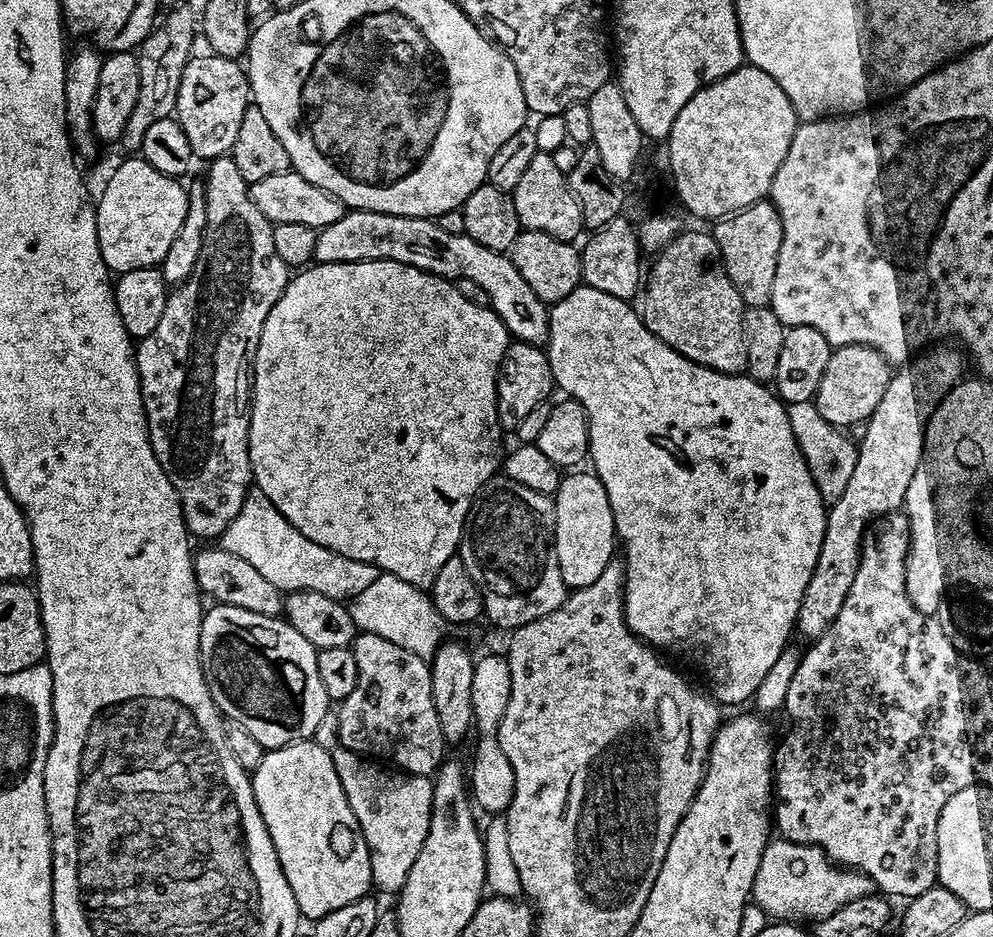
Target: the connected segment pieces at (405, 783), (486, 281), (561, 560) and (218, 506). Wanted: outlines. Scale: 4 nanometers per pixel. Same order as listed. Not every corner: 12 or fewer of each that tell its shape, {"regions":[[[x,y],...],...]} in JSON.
{"regions":[[[347,746],[334,770],[372,883],[399,893],[430,830],[432,780]],[[348,210],[317,264],[389,260],[482,286],[509,337],[548,343],[549,305],[511,255],[427,216]],[[591,471],[554,494],[556,553],[569,589],[614,558],[610,498]],[[231,155],[190,278],[134,348],[193,537],[253,483],[250,369],[290,279]]]}

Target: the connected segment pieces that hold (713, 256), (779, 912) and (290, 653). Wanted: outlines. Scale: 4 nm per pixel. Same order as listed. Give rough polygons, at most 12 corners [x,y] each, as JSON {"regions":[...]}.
{"regions":[[[715,235],[655,253],[644,325],[719,372],[748,367],[745,297]],[[776,838],[753,901],[810,920],[873,893],[822,848]],[[219,602],[198,624],[213,705],[264,750],[315,737],[318,649]]]}

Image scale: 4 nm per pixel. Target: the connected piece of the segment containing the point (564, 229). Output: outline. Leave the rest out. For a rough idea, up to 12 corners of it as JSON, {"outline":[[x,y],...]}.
{"outline":[[544,150],[512,201],[521,225],[575,241],[585,227],[565,169]]}

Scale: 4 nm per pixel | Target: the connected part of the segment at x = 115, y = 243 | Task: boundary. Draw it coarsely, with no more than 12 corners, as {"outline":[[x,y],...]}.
{"outline":[[143,158],[94,204],[112,274],[159,266],[188,209],[185,185]]}

